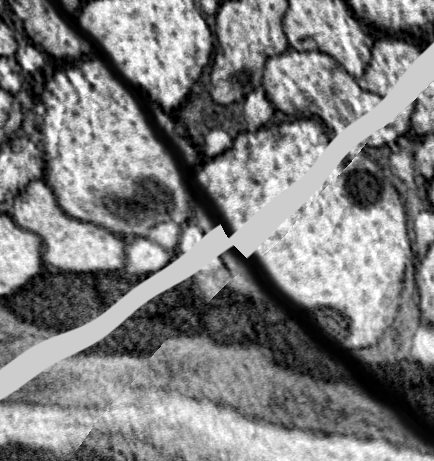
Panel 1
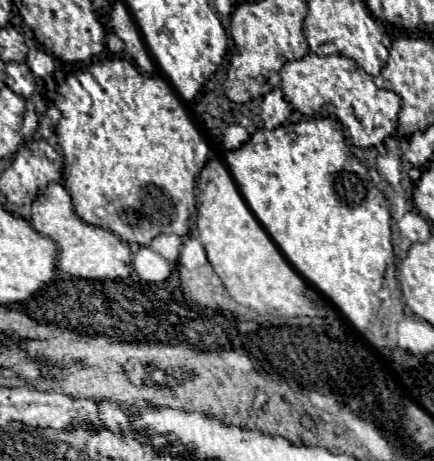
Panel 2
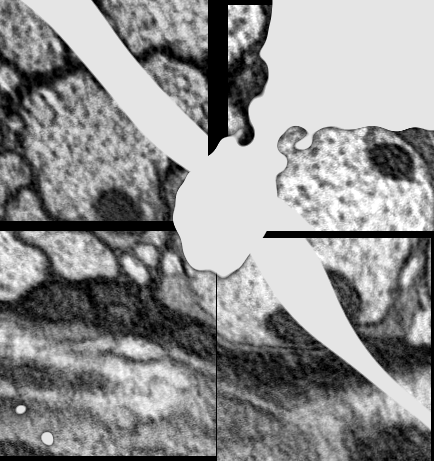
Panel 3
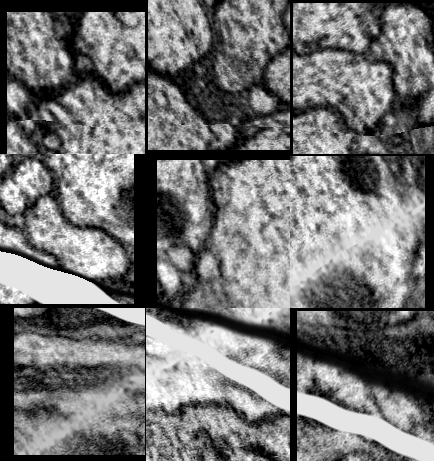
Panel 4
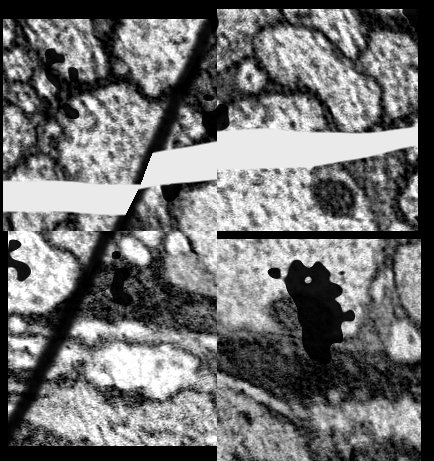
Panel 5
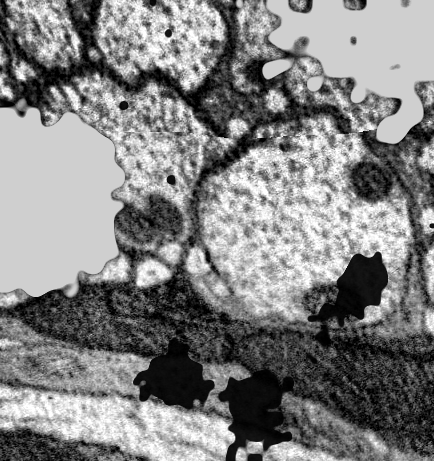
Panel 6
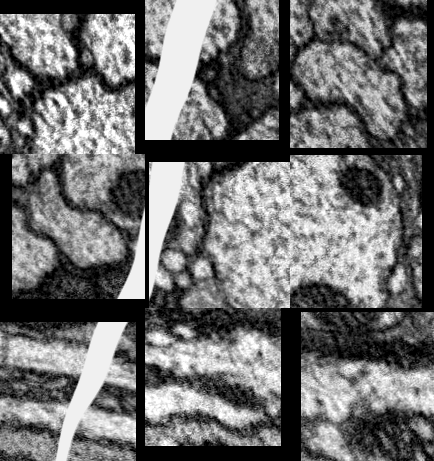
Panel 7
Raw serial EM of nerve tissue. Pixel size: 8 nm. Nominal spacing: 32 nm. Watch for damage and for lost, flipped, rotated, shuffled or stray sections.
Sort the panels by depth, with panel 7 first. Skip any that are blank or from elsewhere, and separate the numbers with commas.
7, 4, 3, 5, 2, 1, 6

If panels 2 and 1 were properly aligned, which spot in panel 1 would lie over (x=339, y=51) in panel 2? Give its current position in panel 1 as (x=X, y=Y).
(x=319, y=47)

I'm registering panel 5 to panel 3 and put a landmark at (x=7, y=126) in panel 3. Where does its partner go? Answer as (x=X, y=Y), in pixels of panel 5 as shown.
(x=42, y=129)

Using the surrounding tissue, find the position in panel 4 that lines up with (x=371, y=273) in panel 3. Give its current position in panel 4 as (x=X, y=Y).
(x=382, y=265)

